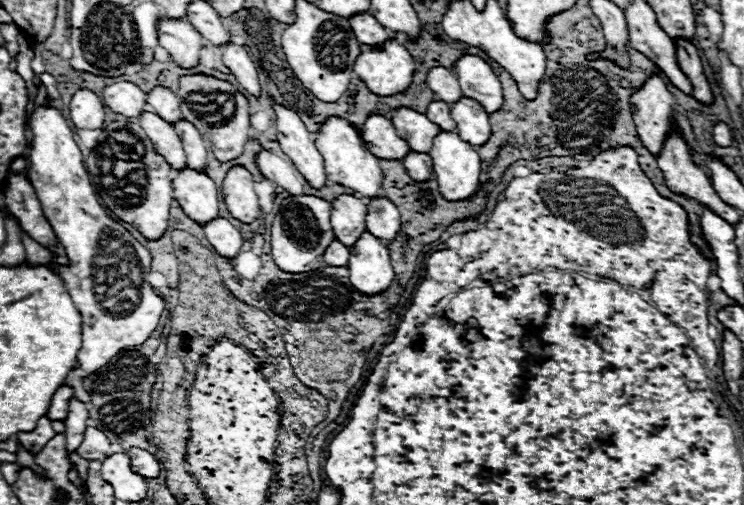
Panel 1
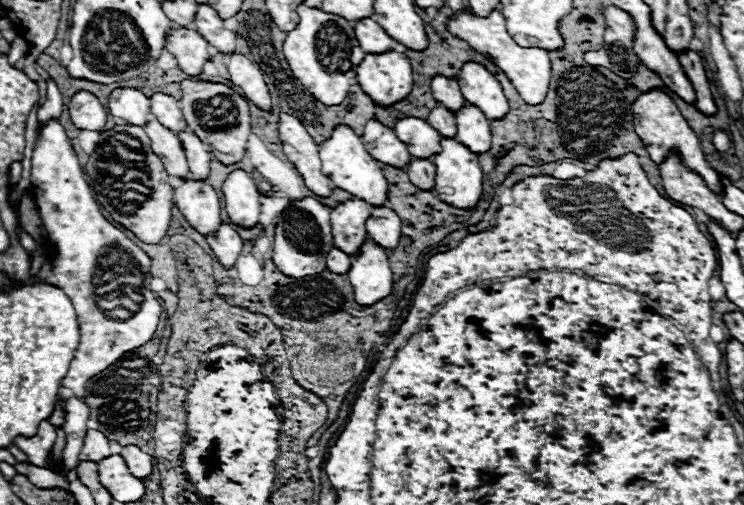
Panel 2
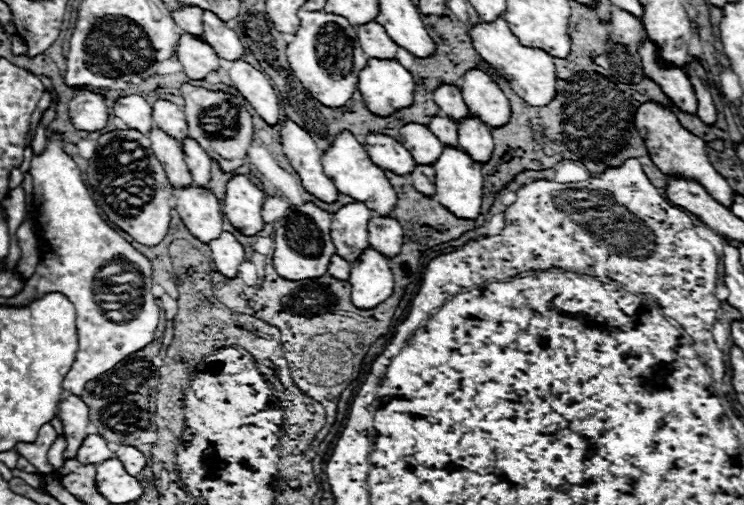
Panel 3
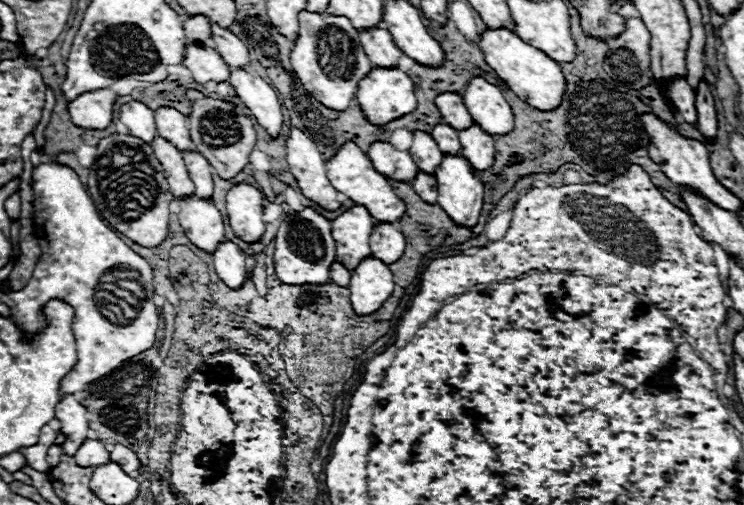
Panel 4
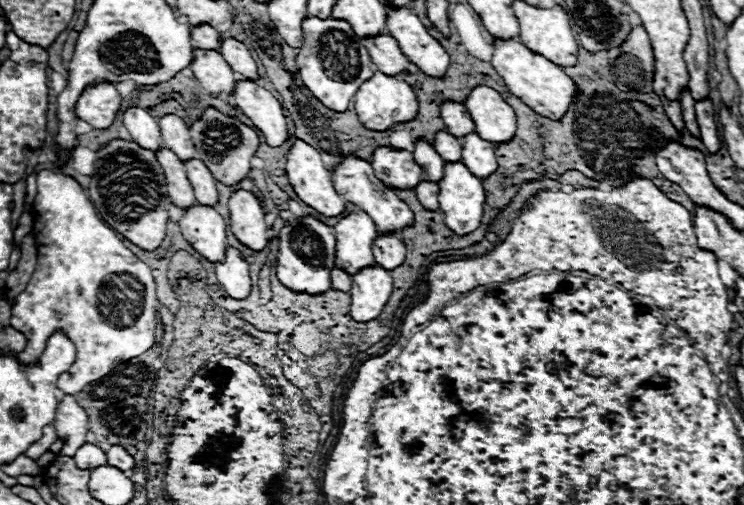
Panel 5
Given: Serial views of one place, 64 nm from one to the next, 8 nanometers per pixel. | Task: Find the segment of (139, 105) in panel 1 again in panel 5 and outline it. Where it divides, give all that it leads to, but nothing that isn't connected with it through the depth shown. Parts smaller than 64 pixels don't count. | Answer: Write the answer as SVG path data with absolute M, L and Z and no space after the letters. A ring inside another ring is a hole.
M130 106L126 108L124 116L124 126L128 128L132 140L136 140L142 148L148 150L156 150L160 146L160 128L154 116L150 116L144 108L138 106Z

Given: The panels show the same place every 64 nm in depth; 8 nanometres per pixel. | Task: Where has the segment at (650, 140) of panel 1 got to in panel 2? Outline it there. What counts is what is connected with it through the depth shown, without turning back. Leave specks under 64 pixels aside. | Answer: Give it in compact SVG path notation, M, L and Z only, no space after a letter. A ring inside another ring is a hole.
M654 88L654 90L648 90L642 96L638 96L632 104L632 116L634 116L636 134L640 136L642 144L646 146L648 154L652 156L652 160L656 164L662 164L664 156L668 156L668 152L672 148L676 148L680 152L680 156L684 156L684 164L688 164L688 168L692 168L694 172L700 172L700 176L704 176L704 180L708 180L708 188L712 188L716 194L720 194L718 174L714 172L714 168L708 166L708 162L704 158L704 152L700 148L698 136L692 132L692 128L688 126L688 122L680 114L674 100L666 94L666 90Z

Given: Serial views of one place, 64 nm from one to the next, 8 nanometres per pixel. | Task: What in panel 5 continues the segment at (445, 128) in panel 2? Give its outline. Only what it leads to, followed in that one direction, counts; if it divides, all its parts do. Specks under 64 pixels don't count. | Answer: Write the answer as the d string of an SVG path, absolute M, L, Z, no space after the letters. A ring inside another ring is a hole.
M438 130L434 136L434 148L440 152L444 160L460 160L462 158L462 140L452 136L448 130Z

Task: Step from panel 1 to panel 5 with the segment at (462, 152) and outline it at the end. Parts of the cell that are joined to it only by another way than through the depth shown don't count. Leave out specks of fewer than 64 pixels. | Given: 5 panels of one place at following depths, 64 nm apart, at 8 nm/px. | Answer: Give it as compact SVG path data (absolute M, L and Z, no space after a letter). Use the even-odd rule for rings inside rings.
M444 162L444 176L438 182L438 202L448 228L456 234L474 232L482 222L484 188L464 162Z

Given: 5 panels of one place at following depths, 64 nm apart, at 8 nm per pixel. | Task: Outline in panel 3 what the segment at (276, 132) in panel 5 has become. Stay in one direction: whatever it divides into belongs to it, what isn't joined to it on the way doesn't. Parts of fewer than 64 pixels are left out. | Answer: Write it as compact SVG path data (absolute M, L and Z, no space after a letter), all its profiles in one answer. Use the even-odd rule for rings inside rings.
M234 60L230 66L230 78L232 78L232 86L248 100L248 104L268 122L268 124L276 124L280 120L280 106L278 106L278 98L274 88L270 86L268 78L252 68L248 62Z

